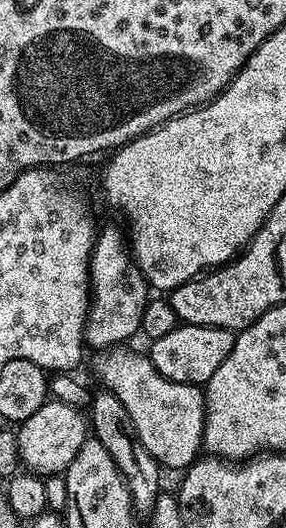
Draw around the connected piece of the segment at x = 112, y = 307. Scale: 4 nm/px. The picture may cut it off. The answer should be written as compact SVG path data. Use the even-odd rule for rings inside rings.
M114 227L99 230L90 254L90 308L86 314L85 346L114 349L125 344L122 343L125 339L137 336L142 330L144 309L151 298L152 288L134 263L127 236Z

